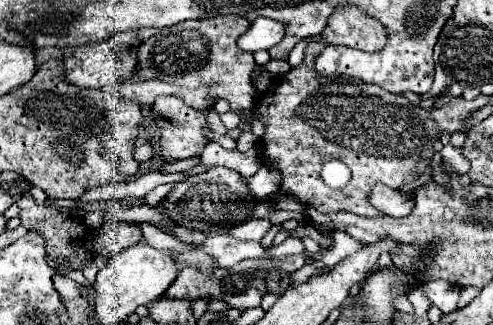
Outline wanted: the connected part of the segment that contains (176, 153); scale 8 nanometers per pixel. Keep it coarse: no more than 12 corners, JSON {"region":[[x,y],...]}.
{"region":[[174,96],[154,102],[164,160],[202,154],[204,112]]}

